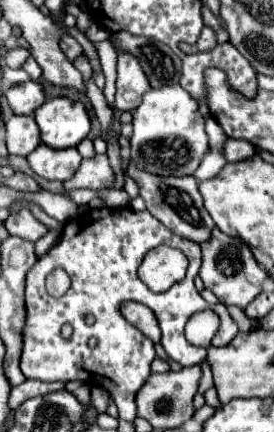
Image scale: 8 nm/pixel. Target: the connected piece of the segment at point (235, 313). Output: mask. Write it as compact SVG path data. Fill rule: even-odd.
M230 305L228 309L230 309L234 321L238 323L240 331L250 331L250 329L256 329L256 327L258 327L258 319L250 319L250 317L244 313L244 309L238 309L236 305Z

